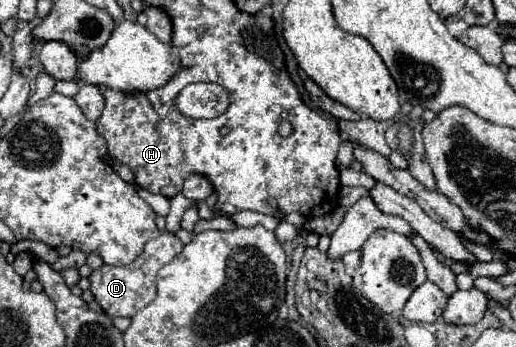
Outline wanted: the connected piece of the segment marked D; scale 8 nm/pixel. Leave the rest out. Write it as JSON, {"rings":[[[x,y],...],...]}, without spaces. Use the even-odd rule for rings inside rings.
{"rings":[[[162,232],[158,238],[150,240],[144,248],[144,254],[138,256],[132,264],[128,266],[108,266],[104,264],[100,270],[92,272],[90,282],[92,282],[92,294],[96,302],[102,306],[102,310],[110,316],[134,316],[142,306],[150,304],[156,298],[156,274],[158,270],[168,264],[174,256],[182,252],[182,242],[172,234],[172,232]]]}

